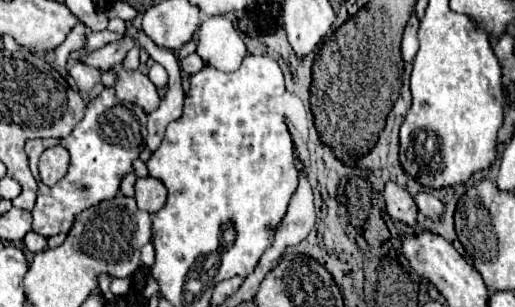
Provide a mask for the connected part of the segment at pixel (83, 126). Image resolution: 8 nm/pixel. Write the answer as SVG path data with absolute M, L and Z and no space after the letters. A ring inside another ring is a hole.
M106 87L96 99L92 99L86 107L84 119L74 127L74 131L64 139L30 139L26 143L28 163L34 179L38 181L38 199L32 209L32 231L52 237L58 233L68 233L74 215L84 211L86 207L98 205L104 199L112 199L118 193L120 181L126 173L132 173L132 161L140 155L144 147L144 139L140 133L140 123L132 111L128 101L116 99L116 91ZM62 145L70 153L70 167L62 181L54 187L46 187L38 177L38 157L46 147Z

